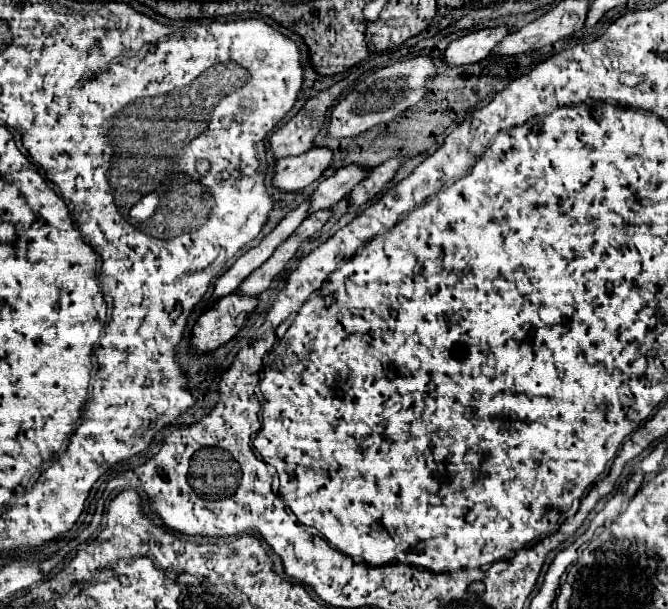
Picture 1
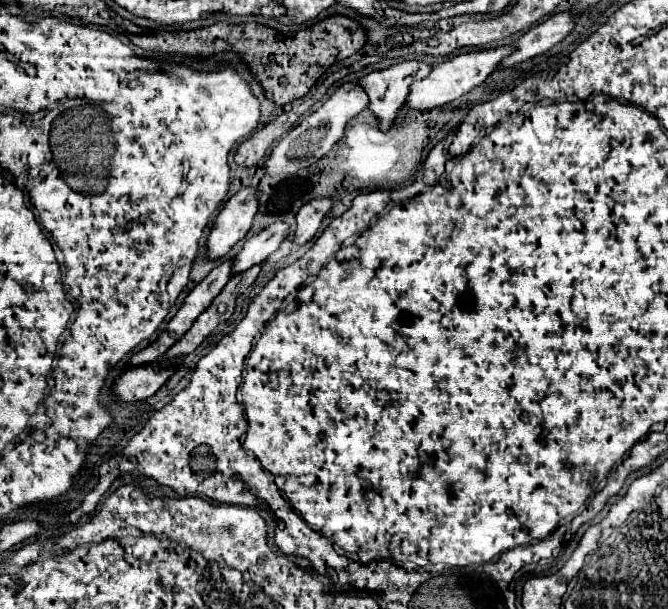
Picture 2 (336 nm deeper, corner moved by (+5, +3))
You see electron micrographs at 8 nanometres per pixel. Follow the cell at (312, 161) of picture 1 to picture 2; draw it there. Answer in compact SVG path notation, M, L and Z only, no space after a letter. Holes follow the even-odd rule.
M246 186L224 204L224 210L218 214L206 244L206 256L210 260L228 254L232 246L248 234L256 216L256 194L258 190L254 186Z

